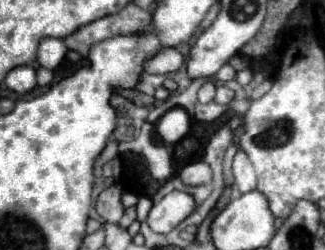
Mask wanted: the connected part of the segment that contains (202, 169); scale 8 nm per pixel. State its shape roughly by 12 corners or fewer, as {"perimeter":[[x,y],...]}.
{"perimeter":[[207,162],[187,164],[179,172],[187,186],[211,182]]}

